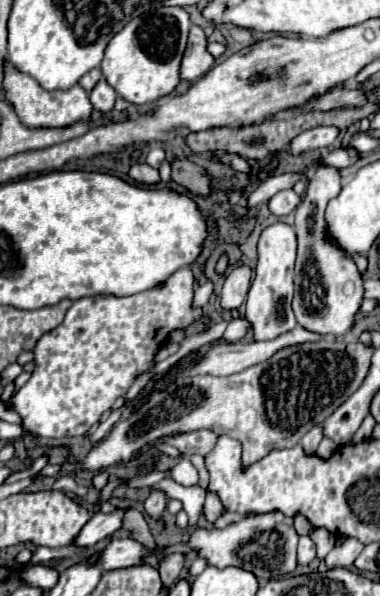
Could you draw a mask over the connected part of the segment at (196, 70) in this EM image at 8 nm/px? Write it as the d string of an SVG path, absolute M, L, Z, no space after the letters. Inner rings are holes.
M192 25L190 37L188 37L188 47L186 47L186 53L182 59L182 67L180 67L180 75L186 81L196 81L212 65L214 65L214 57L206 49L206 35L198 25Z

